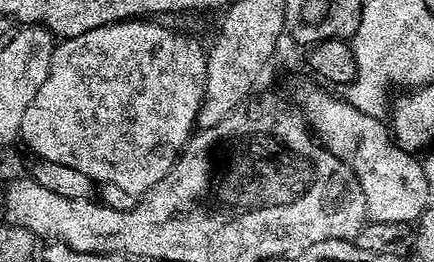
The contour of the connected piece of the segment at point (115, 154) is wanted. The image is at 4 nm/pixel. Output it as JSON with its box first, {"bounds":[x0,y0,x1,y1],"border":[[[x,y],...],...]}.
{"bounds":[19,18,208,197],"border":[[[133,18],[121,20],[118,24],[98,26],[98,30],[86,30],[86,34],[78,34],[61,39],[52,50],[52,65],[50,74],[46,74],[46,82],[42,82],[42,90],[34,94],[34,102],[26,106],[26,115],[22,117],[19,139],[33,152],[33,157],[50,162],[58,162],[61,166],[71,166],[86,174],[97,185],[113,184],[126,190],[131,196],[139,197],[149,192],[162,178],[166,178],[169,170],[175,166],[178,157],[183,153],[185,144],[192,139],[194,129],[197,127],[196,115],[200,113],[200,103],[204,100],[204,87],[206,86],[206,66],[208,58],[205,45],[183,36],[180,32],[171,32],[163,28],[160,22],[153,22],[148,18]]]}

